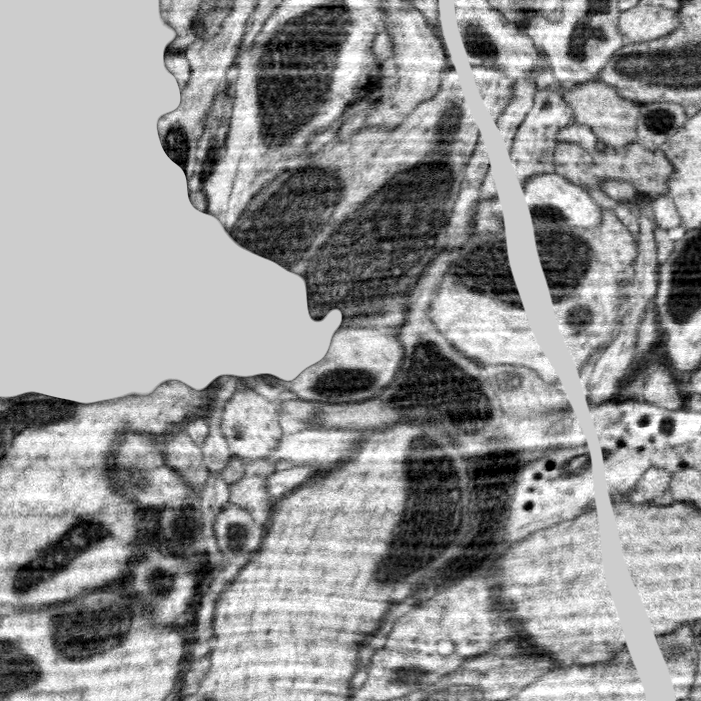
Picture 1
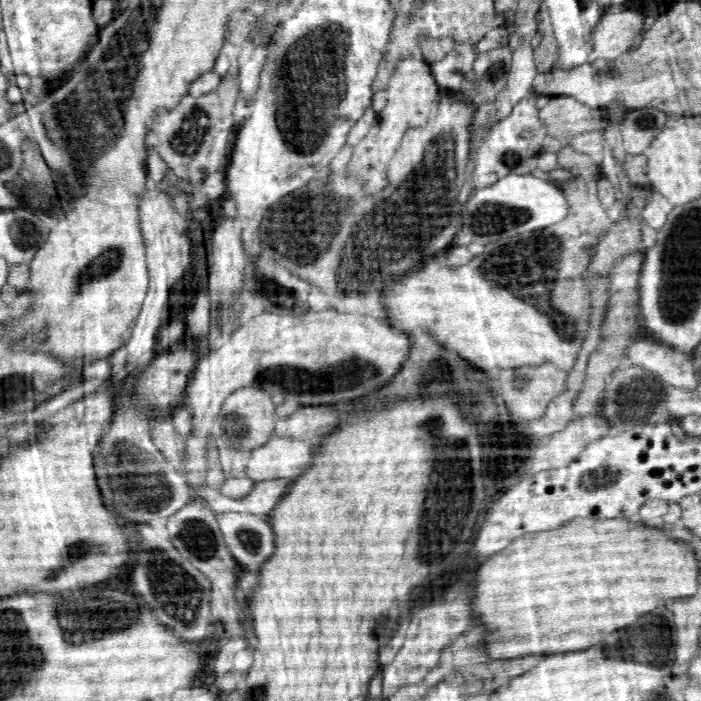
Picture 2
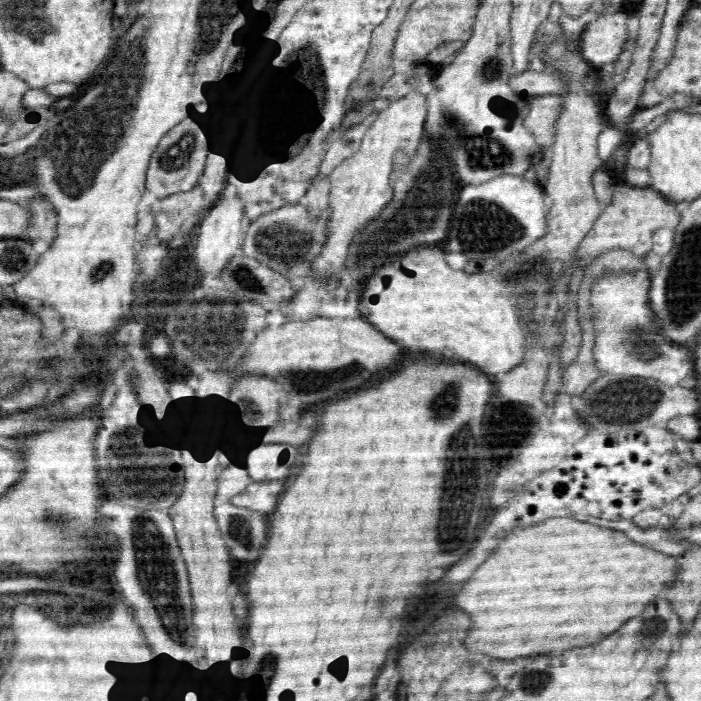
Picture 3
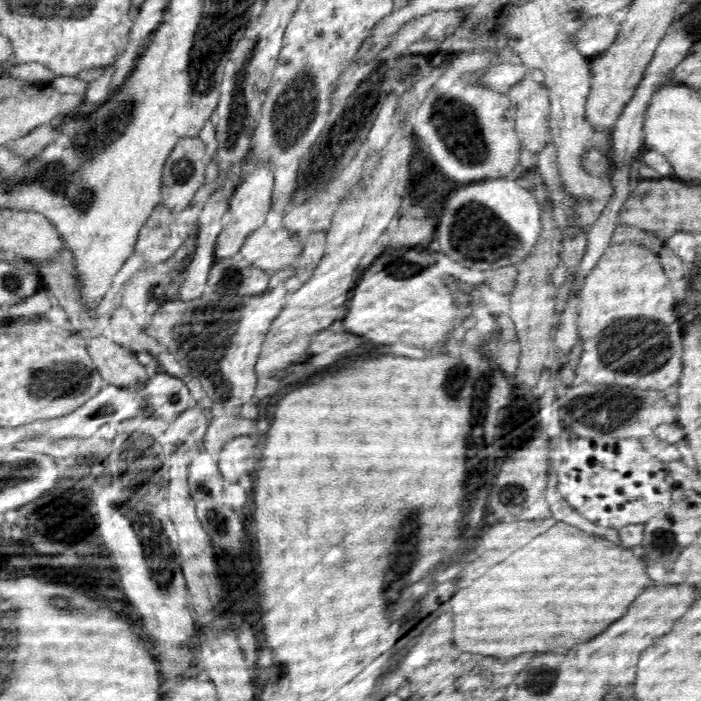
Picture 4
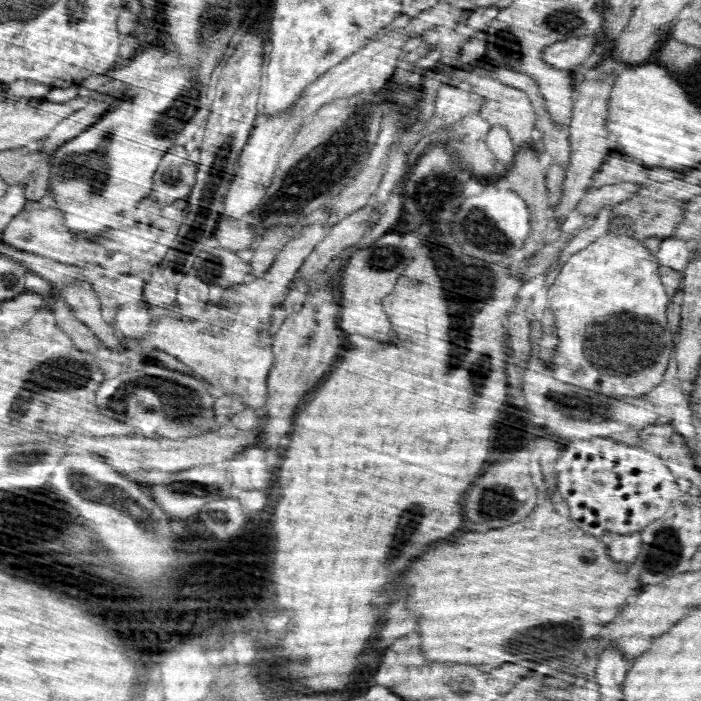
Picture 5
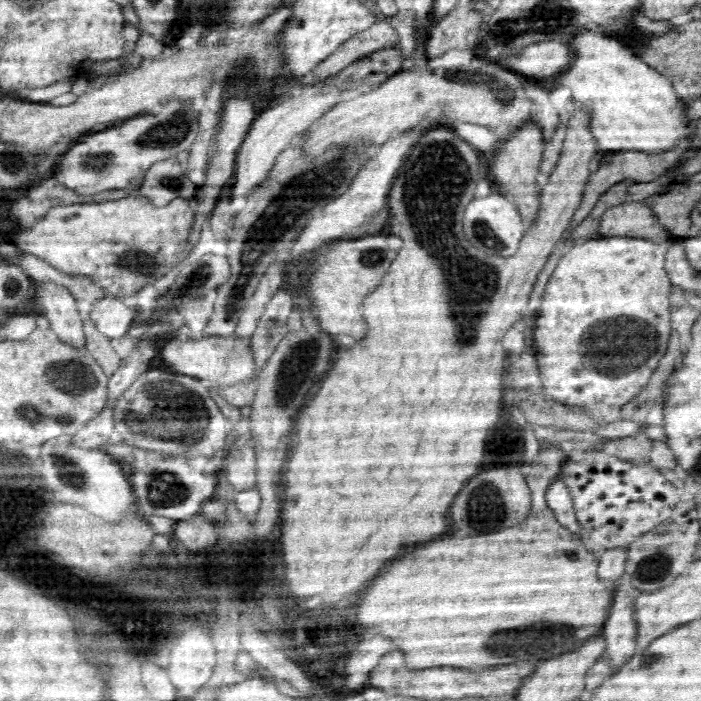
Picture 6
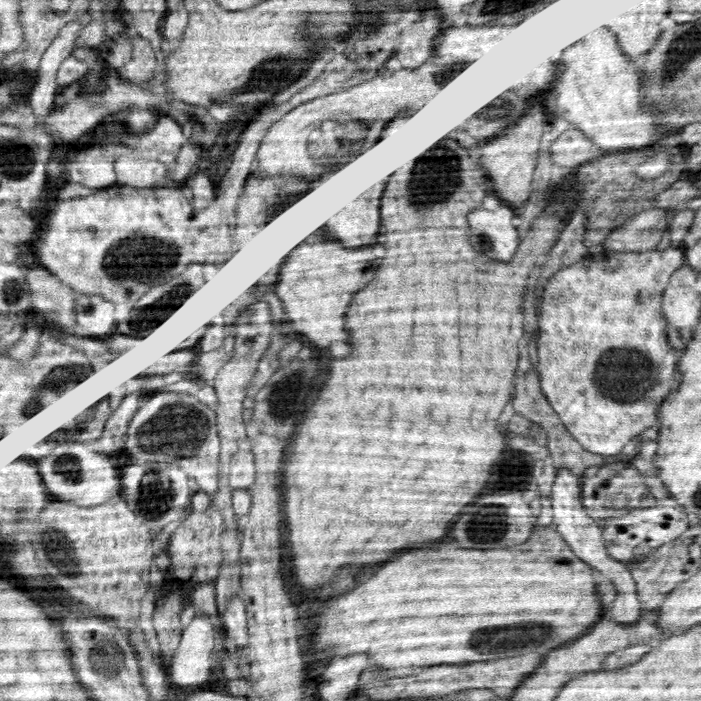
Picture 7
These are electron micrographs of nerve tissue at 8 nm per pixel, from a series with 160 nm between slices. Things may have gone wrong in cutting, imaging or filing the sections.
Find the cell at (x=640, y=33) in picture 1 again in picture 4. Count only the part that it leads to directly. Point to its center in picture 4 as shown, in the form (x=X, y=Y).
(x=591, y=40)

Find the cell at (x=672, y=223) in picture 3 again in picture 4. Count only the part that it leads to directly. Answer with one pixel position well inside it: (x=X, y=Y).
(x=664, y=207)

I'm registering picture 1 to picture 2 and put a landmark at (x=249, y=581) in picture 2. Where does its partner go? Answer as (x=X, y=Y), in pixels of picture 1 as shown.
(x=221, y=579)

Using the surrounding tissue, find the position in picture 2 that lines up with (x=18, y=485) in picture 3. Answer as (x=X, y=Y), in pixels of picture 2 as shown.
(x=12, y=496)

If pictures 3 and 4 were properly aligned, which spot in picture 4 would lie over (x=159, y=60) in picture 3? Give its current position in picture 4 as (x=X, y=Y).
(x=170, y=53)

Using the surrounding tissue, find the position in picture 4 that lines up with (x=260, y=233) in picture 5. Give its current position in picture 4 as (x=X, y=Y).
(x=269, y=242)

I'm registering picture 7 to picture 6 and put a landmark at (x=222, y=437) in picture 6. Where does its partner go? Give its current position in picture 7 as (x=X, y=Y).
(x=221, y=439)

